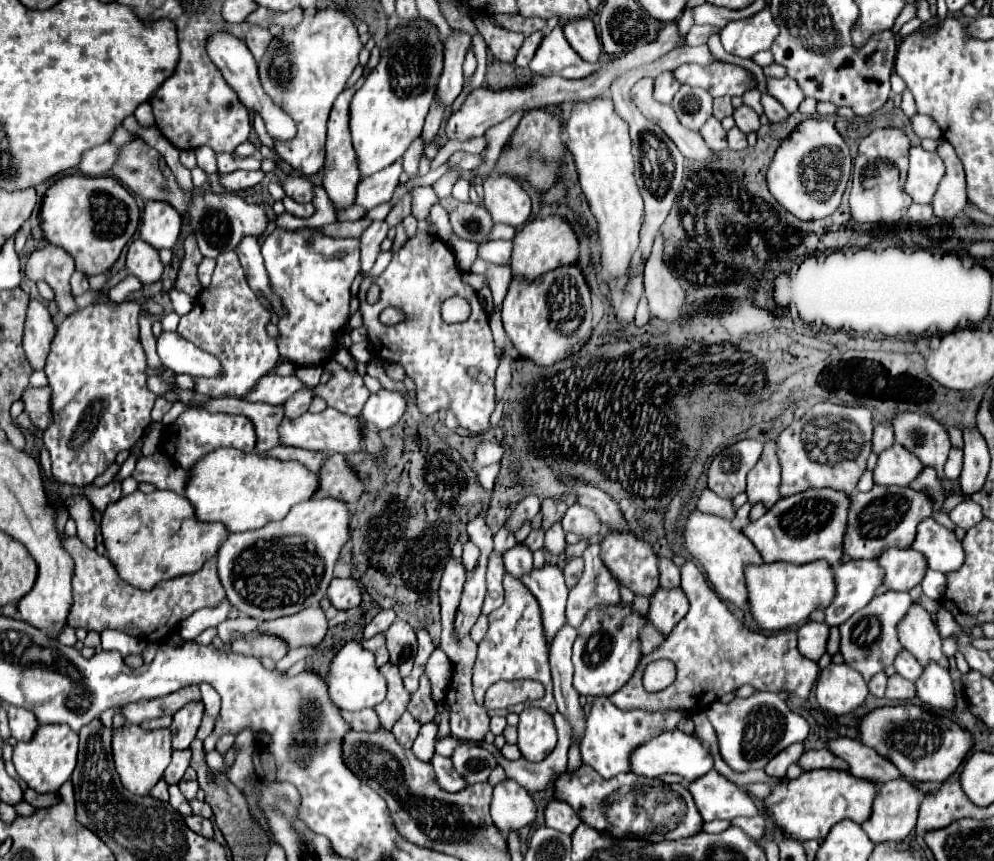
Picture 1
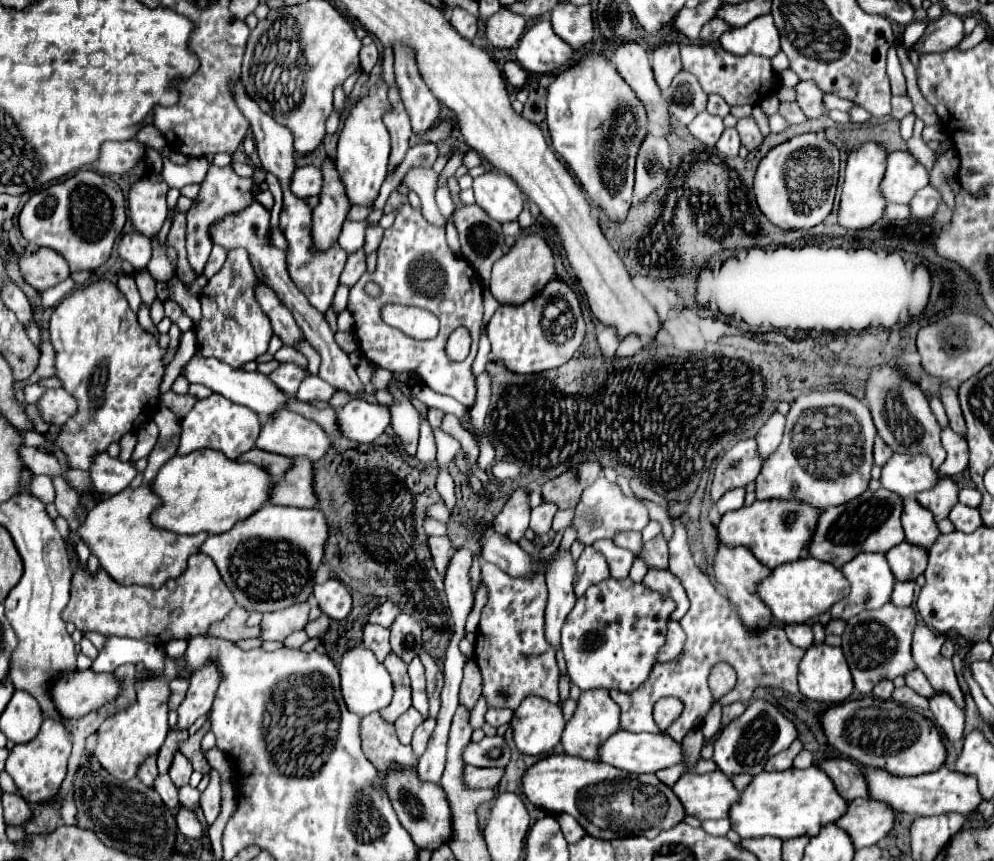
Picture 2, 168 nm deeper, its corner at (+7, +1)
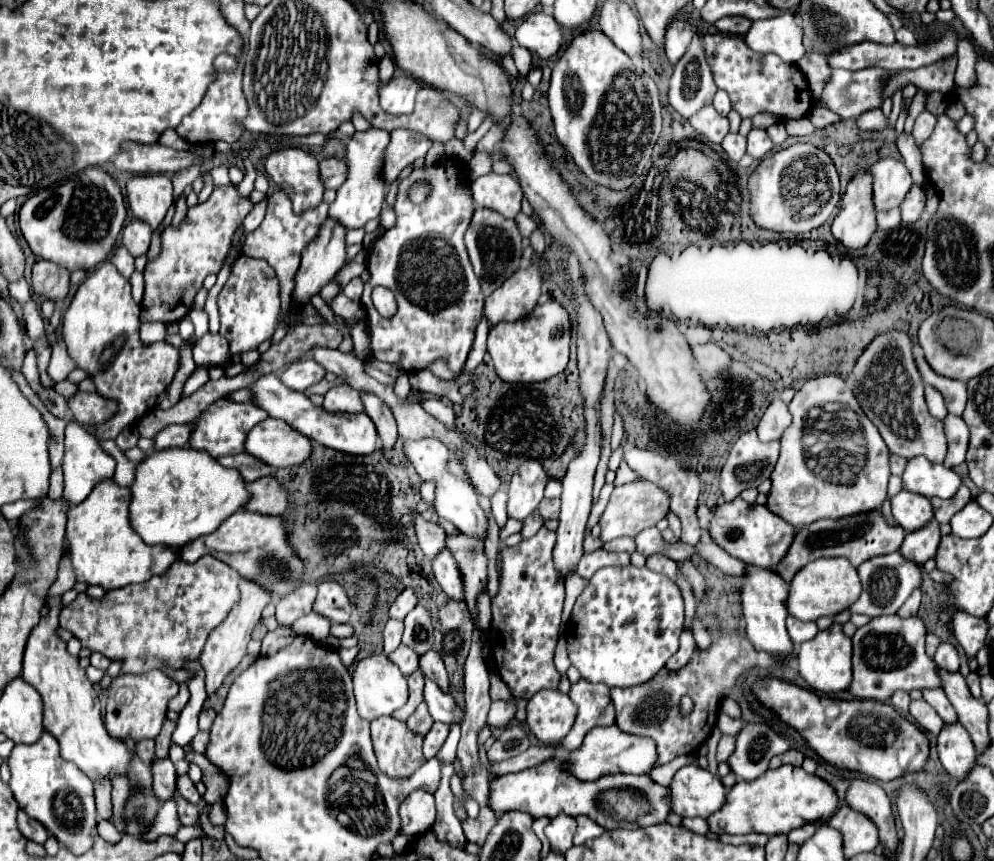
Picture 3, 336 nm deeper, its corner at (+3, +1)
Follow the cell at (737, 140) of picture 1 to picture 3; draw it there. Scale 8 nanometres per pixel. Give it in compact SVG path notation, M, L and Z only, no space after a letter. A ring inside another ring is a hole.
M728 133L722 141L722 149L728 153L732 161L740 161L746 153L746 137L742 137L740 133Z

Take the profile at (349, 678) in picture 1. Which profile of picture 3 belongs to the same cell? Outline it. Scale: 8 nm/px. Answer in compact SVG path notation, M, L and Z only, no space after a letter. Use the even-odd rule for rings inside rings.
M384 653L362 659L352 677L354 677L354 695L356 695L358 713L366 721L374 721L376 717L382 717L382 715L392 715L408 701L406 677L400 673L398 665L394 665Z

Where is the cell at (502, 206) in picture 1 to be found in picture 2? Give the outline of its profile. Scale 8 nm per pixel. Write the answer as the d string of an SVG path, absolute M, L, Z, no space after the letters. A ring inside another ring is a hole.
M486 171L474 179L476 203L496 221L516 221L522 211L522 191L520 187L500 171Z

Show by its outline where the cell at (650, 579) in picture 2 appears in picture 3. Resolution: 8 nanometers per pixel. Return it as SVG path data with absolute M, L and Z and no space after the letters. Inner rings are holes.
M650 555L646 559L646 567L656 571L656 573L666 573L670 579L676 579L676 561L672 561L666 555Z

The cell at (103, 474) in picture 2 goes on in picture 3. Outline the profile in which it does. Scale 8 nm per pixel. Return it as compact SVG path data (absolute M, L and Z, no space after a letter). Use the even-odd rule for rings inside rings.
M68 421L66 429L64 429L64 459L62 459L62 469L64 469L64 491L62 491L62 499L70 505L78 505L82 503L90 491L94 489L96 483L100 483L102 479L108 479L114 475L116 469L116 461L98 445L96 437L92 433L88 433L80 423L76 421Z

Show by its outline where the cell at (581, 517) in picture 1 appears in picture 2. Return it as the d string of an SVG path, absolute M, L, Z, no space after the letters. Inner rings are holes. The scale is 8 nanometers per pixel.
M600 477L594 485L584 489L580 501L574 507L574 517L570 525L576 529L576 535L578 535L576 539L582 545L592 545L598 539L614 537L618 531L628 531L628 529L642 531L648 521L650 521L648 511L638 499L626 497L618 485L612 485L604 477Z

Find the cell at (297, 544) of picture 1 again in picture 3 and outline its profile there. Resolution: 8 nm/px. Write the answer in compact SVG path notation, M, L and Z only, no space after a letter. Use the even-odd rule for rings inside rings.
M236 511L216 531L190 541L178 551L178 557L186 563L196 563L204 555L212 555L228 563L240 573L240 577L260 583L274 597L284 597L286 593L290 593L290 587L300 583L300 575L304 571L304 563L296 557L296 553L286 541L284 519L250 511Z

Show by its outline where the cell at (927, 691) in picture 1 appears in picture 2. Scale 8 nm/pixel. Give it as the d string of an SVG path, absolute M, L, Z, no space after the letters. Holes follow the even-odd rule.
M938 691L932 697L928 697L928 705L942 733L950 741L958 741L964 731L964 711L952 701L952 697L948 697L948 693Z

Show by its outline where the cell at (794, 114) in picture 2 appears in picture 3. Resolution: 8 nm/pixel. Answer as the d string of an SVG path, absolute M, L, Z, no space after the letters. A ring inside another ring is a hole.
M814 107L814 113L808 113L808 119L816 125L816 127L828 127L840 121L840 117L836 117L836 113L822 109L822 107Z

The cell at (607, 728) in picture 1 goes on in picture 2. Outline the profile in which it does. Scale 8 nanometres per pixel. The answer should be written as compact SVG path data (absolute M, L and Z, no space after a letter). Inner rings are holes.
M592 689L584 691L578 701L578 709L570 723L564 729L562 735L562 745L568 755L586 759L586 761L600 761L600 745L612 737L620 729L620 707L612 701L608 695L608 689Z

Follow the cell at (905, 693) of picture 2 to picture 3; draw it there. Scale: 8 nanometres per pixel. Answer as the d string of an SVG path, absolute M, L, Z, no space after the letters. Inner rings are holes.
M912 701L910 703L910 717L914 719L916 725L920 725L924 731L928 731L934 737L944 727L944 721L940 721L938 713L926 701Z

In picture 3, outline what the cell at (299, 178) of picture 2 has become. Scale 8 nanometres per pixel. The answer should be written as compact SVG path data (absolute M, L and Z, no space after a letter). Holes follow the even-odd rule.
M328 157L320 161L320 173L326 189L338 189L348 177L348 165L342 159Z

